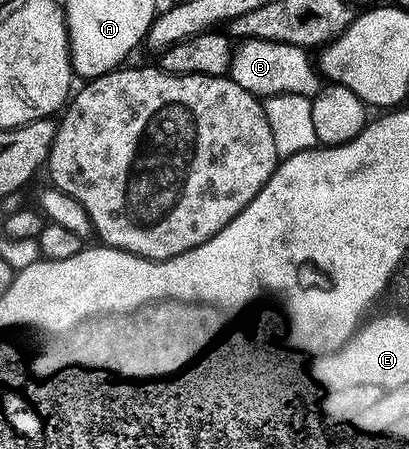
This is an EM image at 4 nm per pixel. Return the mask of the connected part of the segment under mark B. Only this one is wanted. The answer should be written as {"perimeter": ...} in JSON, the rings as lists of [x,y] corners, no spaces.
{"perimeter":[[[247,39],[233,55],[230,77],[240,87],[259,98],[290,94],[313,99],[322,89],[322,78],[309,56],[307,49],[288,43]]]}

